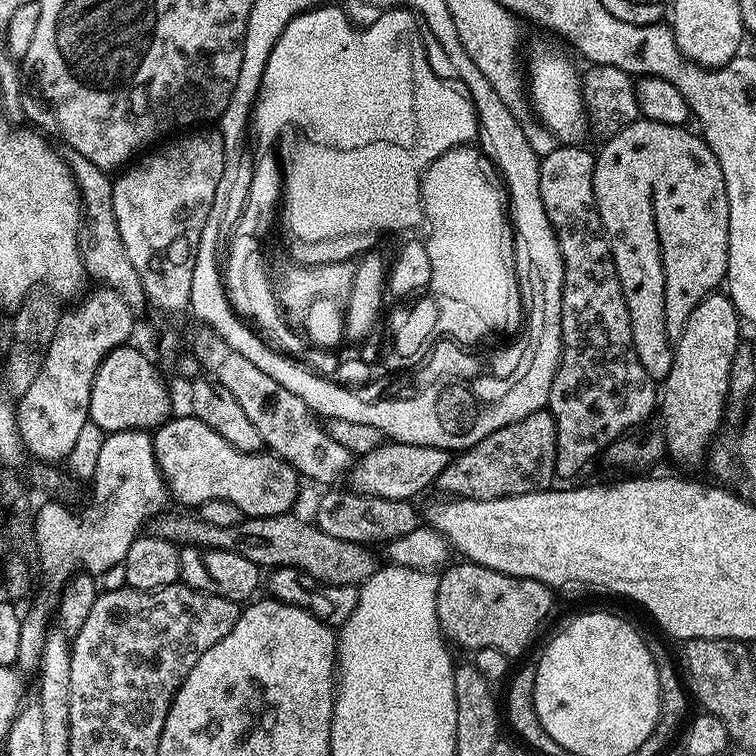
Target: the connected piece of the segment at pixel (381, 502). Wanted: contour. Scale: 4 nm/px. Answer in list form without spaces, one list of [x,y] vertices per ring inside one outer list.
[[[328,490],[324,497],[316,504],[316,517],[314,523],[316,527],[321,528],[330,538],[345,540],[351,544],[361,544],[371,546],[377,544],[383,546],[390,543],[394,538],[402,538],[410,534],[410,530],[421,527],[420,512],[415,508],[412,500],[395,500],[394,498],[378,498],[365,492],[349,490],[349,492],[336,492],[340,490]]]

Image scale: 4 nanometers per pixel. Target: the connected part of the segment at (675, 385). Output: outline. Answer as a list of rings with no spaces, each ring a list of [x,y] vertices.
[[[720,290],[712,292],[706,298],[702,298],[702,302],[698,302],[698,306],[694,306],[690,318],[686,318],[686,326],[682,330],[680,341],[676,347],[676,353],[674,354],[674,366],[670,366],[670,374],[662,381],[662,395],[658,400],[659,415],[664,415],[664,420],[662,419],[662,427],[666,434],[666,438],[668,439],[668,452],[671,453],[671,455],[676,455],[680,460],[692,460],[695,456],[698,456],[703,452],[704,447],[706,447],[706,450],[709,447],[708,442],[711,440],[712,434],[720,426],[720,419],[724,416],[724,403],[727,402],[728,396],[730,397],[730,389],[732,386],[732,364],[735,362],[737,352],[741,351],[742,348],[742,344],[740,344],[740,324],[742,325],[742,317],[740,313],[736,311],[734,302],[727,294]]]

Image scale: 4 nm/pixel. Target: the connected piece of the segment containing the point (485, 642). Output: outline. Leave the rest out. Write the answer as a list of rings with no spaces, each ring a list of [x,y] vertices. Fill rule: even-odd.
[[[459,563],[447,567],[438,578],[436,619],[440,621],[443,635],[469,650],[502,650],[510,658],[522,655],[552,608],[553,589],[537,580],[502,574],[480,564]]]

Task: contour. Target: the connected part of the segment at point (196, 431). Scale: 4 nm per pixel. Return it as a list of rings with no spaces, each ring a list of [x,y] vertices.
[[[191,414],[175,416],[163,421],[155,429],[153,437],[156,464],[160,468],[160,475],[164,477],[171,499],[175,503],[177,500],[180,504],[199,506],[211,500],[225,500],[226,502],[234,502],[234,506],[238,506],[240,513],[248,518],[287,516],[295,509],[292,507],[295,506],[296,499],[300,496],[302,477],[286,461],[264,450],[243,452],[230,446],[230,442],[226,442],[226,438],[222,438],[222,434],[214,434],[214,430],[210,430],[210,426],[206,426],[206,422],[202,422],[197,416]]]

